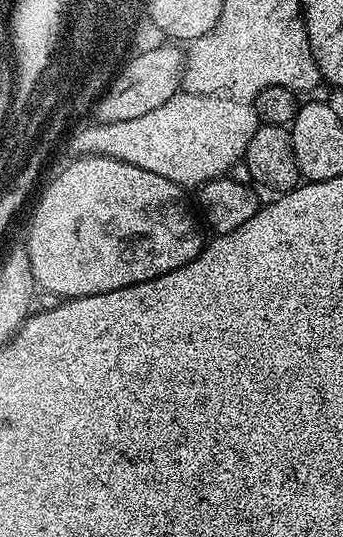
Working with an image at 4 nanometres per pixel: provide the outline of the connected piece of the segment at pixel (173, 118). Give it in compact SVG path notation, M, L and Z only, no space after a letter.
M181 91L167 99L163 107L155 107L155 111L139 115L139 119L92 124L70 139L74 154L119 159L143 167L143 171L163 175L163 179L171 179L176 185L200 187L211 179L226 176L229 168L244 158L259 122L252 104Z

